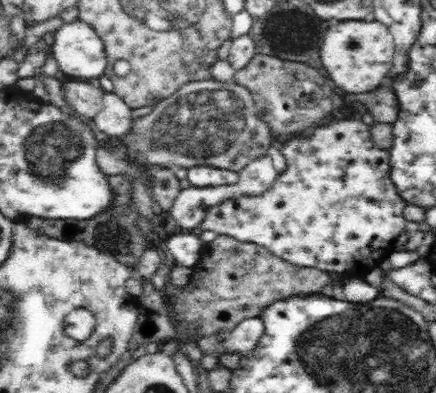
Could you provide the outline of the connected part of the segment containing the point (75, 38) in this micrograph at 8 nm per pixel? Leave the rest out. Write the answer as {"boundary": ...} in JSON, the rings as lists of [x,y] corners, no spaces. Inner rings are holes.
{"boundary":[[[78,20],[62,23],[55,33],[52,54],[66,76],[95,81],[105,74],[108,60],[105,45],[88,23]]]}

